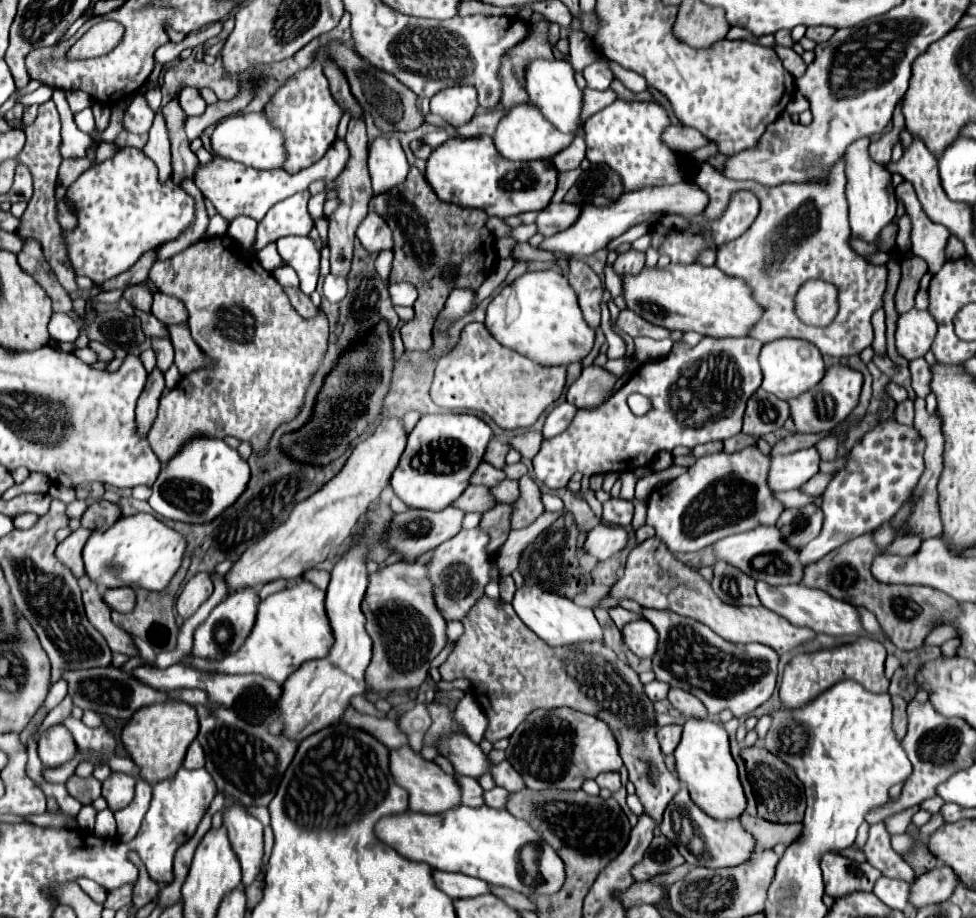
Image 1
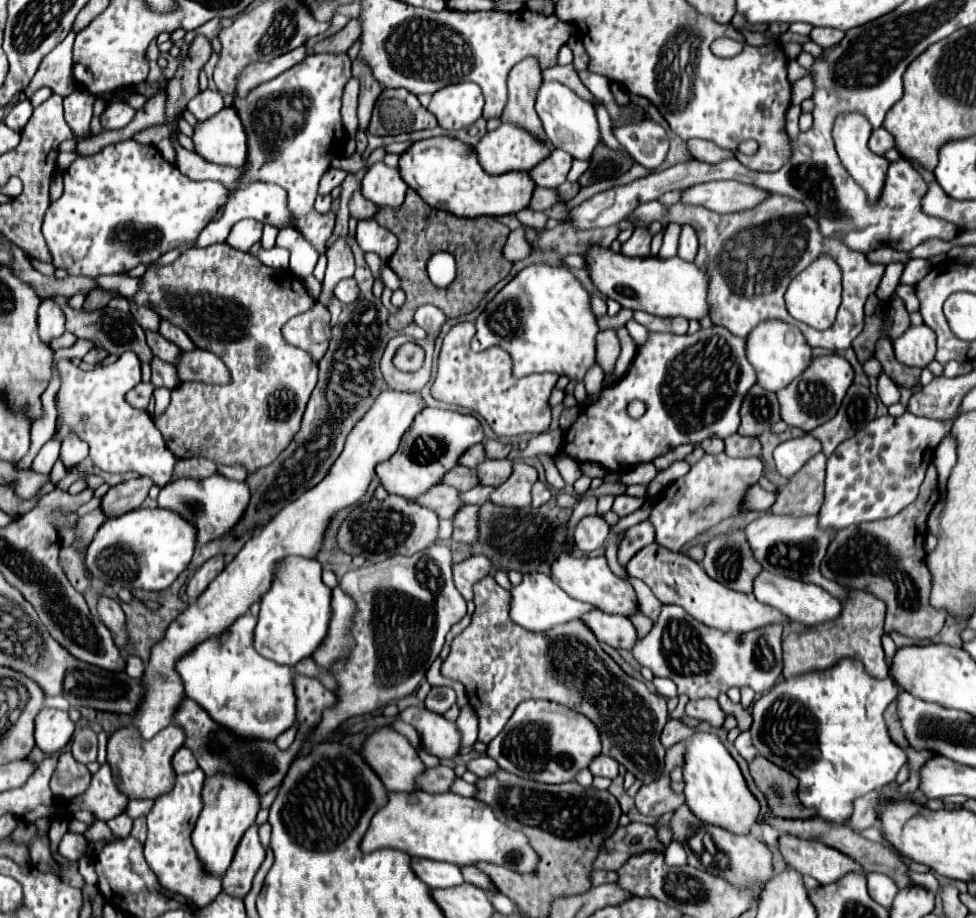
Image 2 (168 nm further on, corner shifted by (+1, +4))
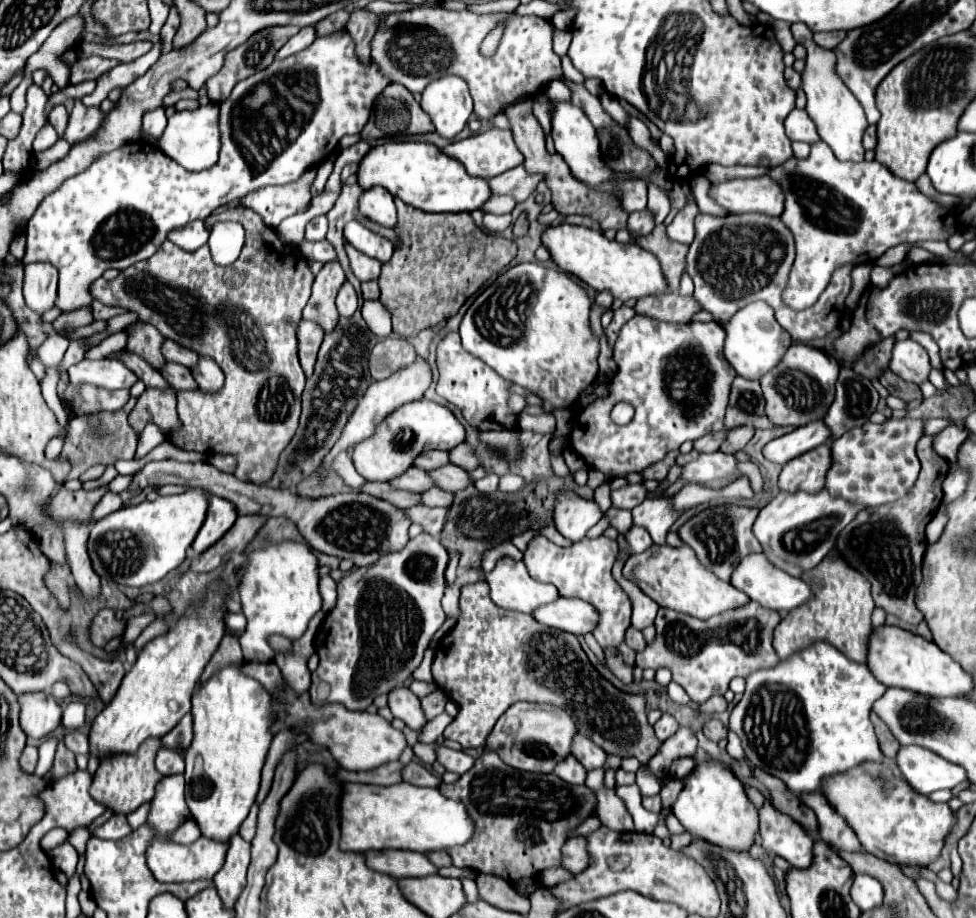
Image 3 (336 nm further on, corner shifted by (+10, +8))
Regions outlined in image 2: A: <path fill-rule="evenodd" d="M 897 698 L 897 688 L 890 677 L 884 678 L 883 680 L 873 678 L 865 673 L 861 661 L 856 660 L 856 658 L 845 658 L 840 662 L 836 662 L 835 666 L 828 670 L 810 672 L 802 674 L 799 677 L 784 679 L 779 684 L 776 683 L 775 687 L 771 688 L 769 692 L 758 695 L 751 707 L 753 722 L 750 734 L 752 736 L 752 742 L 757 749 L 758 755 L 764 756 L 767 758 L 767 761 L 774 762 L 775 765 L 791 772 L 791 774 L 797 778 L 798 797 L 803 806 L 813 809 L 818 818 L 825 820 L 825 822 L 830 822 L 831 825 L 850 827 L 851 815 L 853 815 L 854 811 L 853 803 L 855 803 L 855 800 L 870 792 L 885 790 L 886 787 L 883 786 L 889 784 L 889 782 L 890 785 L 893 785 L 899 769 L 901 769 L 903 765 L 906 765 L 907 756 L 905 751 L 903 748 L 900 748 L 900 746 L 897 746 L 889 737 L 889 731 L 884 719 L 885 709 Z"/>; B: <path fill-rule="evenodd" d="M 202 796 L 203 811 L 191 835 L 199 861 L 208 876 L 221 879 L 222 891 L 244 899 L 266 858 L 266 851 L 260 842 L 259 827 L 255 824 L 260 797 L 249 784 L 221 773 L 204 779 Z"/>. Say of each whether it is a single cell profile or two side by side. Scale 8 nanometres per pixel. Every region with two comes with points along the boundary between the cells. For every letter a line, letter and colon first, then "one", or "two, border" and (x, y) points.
A: one
B: two, border (254, 823), (240, 837), (230, 864), (221, 879)

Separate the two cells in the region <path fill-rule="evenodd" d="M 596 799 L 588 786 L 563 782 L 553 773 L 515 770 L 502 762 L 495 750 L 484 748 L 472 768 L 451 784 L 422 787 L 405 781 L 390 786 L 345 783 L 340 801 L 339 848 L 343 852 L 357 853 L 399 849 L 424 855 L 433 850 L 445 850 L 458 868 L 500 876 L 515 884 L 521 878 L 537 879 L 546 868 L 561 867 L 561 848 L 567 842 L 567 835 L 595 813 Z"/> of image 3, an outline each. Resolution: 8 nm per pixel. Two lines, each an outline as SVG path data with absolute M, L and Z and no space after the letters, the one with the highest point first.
M485 749L475 758L472 768L461 774L456 782L441 783L438 790L445 798L462 802L476 827L473 838L466 845L445 849L451 862L458 868L470 868L478 873L500 876L507 882L517 883L521 878L537 879L546 868L561 867L561 848L567 835L596 811L597 796L588 786L563 782L553 773L541 774L515 770L498 757L495 750Z
M405 781L390 786L345 783L340 815L339 848L343 852L399 849L427 855L433 850L466 845L476 829L462 802L445 798L438 787L416 786Z

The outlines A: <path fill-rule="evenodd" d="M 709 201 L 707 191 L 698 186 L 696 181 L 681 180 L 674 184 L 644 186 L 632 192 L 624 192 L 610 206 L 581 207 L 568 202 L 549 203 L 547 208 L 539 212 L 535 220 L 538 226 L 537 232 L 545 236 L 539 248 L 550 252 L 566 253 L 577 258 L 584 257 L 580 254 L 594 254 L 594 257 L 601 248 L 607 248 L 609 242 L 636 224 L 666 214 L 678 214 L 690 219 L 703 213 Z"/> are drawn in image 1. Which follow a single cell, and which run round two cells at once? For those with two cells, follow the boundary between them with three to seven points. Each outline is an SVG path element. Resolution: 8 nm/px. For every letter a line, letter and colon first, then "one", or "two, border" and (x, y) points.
A: two, border (581, 207), (579, 215), (572, 225), (551, 236), (545, 237)

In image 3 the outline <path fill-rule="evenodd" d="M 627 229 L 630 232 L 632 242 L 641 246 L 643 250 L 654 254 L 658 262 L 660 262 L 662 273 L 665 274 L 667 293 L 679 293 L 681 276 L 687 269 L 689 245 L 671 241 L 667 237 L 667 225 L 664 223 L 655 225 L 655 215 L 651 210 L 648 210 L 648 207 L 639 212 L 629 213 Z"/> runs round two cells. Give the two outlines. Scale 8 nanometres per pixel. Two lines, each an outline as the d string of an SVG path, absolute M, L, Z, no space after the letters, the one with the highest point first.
M648 207L639 212L629 213L627 229L630 232L632 242L638 236L650 234L653 228L655 228L655 215L651 210L648 210Z
M657 224L652 232L638 236L634 243L656 256L665 274L667 293L679 293L682 273L687 269L689 245L671 241L667 237L667 225Z

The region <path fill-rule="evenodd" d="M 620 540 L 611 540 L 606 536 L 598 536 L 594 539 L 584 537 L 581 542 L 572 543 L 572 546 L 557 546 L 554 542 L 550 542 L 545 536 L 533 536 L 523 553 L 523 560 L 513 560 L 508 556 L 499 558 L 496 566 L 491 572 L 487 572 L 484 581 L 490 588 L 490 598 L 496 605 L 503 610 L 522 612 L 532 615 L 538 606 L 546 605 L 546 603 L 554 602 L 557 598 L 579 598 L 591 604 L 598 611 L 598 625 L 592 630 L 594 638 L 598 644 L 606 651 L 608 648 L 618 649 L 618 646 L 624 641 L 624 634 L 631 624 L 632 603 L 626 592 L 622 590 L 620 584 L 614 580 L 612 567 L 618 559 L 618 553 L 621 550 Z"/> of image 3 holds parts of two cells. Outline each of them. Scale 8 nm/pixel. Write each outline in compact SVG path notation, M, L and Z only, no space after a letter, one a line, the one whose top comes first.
M537 535L533 536L523 553L524 565L531 578L537 582L553 584L561 597L579 598L597 609L598 625L591 634L604 651L608 648L618 649L625 642L624 634L631 624L632 603L612 574L612 567L621 550L619 544L620 540L611 540L602 535L594 539L584 537L581 542L562 548L545 536Z
M508 556L499 558L496 566L491 572L487 572L483 579L490 588L490 598L496 605L503 610L522 612L532 615L538 606L546 605L546 603L554 602L557 598L561 598L558 589L553 584L537 582L531 578L523 560L513 560Z

